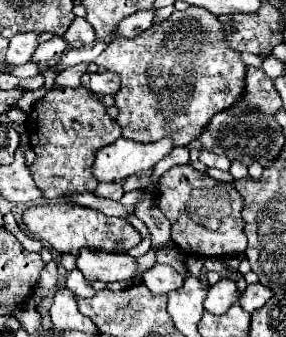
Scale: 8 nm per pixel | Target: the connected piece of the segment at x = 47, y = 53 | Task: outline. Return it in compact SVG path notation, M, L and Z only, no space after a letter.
M55 35L51 41L41 43L41 45L35 49L35 55L31 57L31 63L41 65L41 63L45 63L45 61L49 61L49 59L53 59L53 57L65 53L67 49L69 49L69 45L63 41L63 37L57 37L57 35Z

